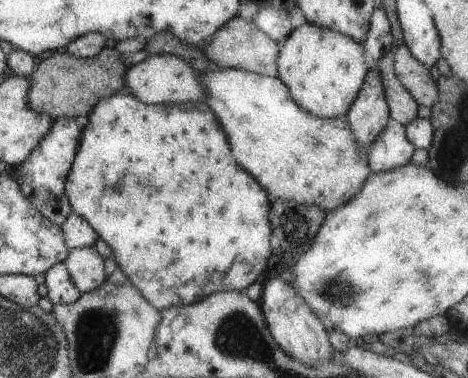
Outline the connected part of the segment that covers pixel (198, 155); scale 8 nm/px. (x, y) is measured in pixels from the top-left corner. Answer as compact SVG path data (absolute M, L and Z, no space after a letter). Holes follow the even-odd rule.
M119 92L116 95L102 98L94 107L93 110L88 114L88 125L82 130L82 135L80 138L80 146L78 147L77 154L75 155L73 164L71 165L69 174L67 175L65 181L65 194L67 200L69 200L69 204L71 205L72 212L84 218L90 225L93 230L97 233L98 238L104 240L113 251L113 256L115 256L116 263L118 267L123 271L123 274L128 278L128 282L131 283L141 294L143 298L152 304L157 310L162 311L163 309L179 306L179 305L190 305L196 303L197 301L202 301L203 298L209 296L210 294L219 292L219 291L239 291L245 290L248 286L251 286L257 279L261 278L265 272L267 272L267 260L271 256L271 250L273 250L273 246L271 246L272 240L272 230L270 225L270 220L267 220L267 214L269 214L272 203L269 198L267 198L267 194L265 194L265 190L243 170L243 168L239 168L237 166L237 162L235 162L235 158L231 156L231 148L229 148L229 142L227 142L227 136L225 136L225 132L223 132L223 128L219 128L219 121L215 116L215 113L208 107L207 103L187 103L187 104L166 104L166 105L150 105L144 102L141 102L136 96L131 94L127 94L125 92ZM105 182L107 182L107 186L109 188L115 188L115 190L121 190L123 192L123 202L121 202L121 194L117 196L119 198L119 204L117 206L109 206L109 210L105 210ZM125 190L127 190L127 194L133 198L127 206L123 206L125 204Z

